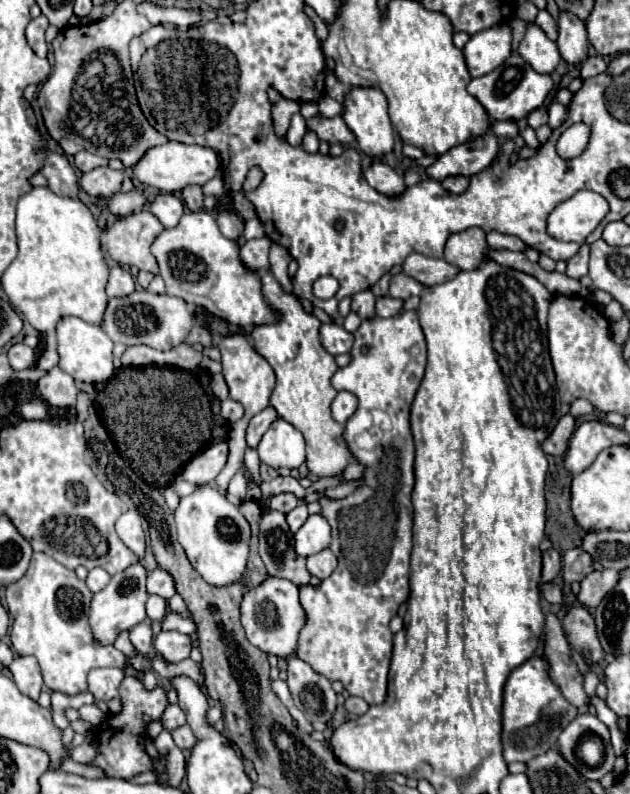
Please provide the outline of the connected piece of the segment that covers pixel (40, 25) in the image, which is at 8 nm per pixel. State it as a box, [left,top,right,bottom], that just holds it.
[27,14,49,56]

